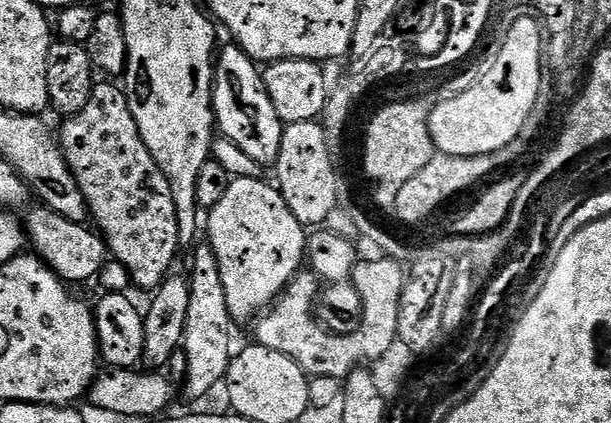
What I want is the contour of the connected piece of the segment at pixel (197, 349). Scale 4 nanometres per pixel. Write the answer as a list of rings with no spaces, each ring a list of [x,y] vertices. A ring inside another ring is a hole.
[[[207,243],[198,244],[193,253],[193,275],[190,274],[191,300],[187,311],[182,349],[187,357],[187,369],[183,376],[185,395],[189,399],[201,399],[212,387],[221,387],[225,375],[229,372],[233,356],[231,349],[231,326],[233,320],[227,309],[227,297],[219,275],[218,259],[213,248]]]

